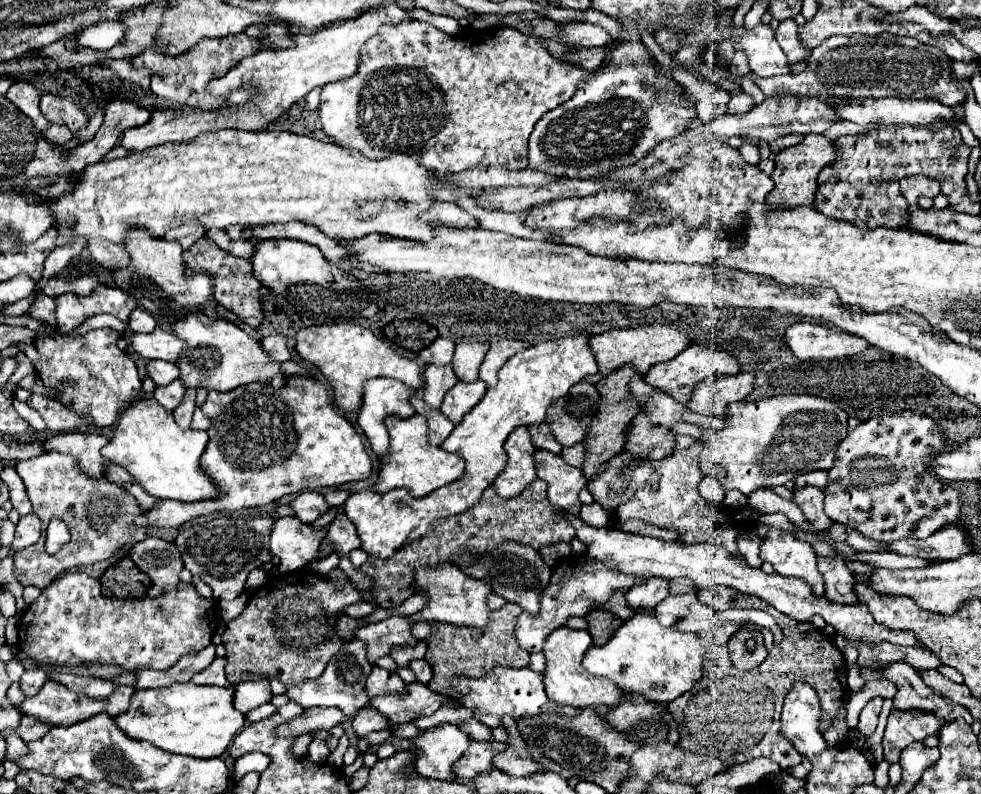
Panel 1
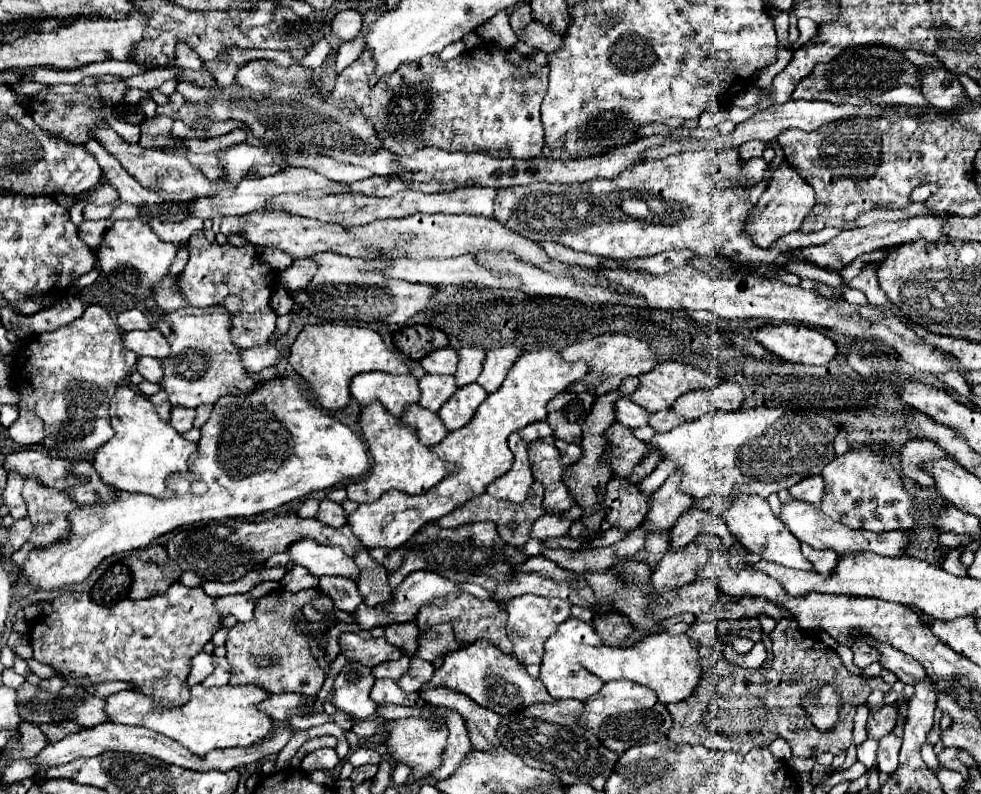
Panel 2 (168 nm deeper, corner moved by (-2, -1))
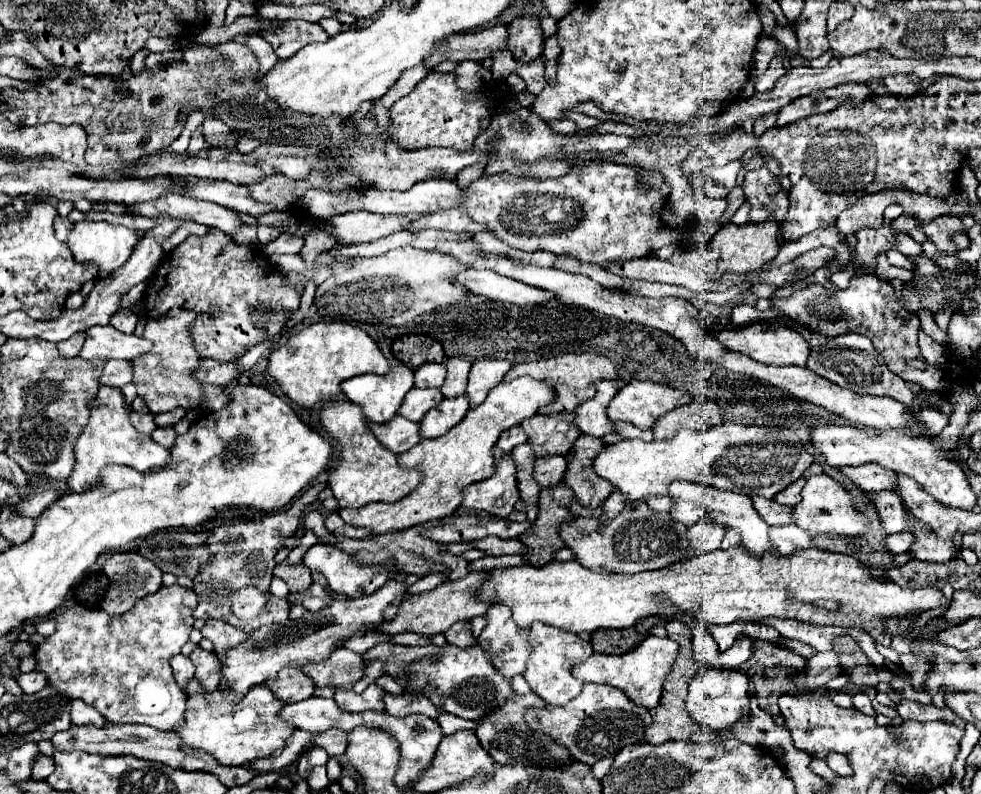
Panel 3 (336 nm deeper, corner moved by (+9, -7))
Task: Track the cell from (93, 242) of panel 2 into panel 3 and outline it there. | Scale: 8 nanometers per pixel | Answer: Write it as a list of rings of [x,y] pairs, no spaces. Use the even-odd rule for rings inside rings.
[[[56,217],[54,219],[54,227],[56,227],[56,237],[60,239],[60,241],[66,241],[66,237],[68,237],[68,233],[70,233],[70,229],[72,229],[72,223],[68,221],[68,219],[64,219],[64,217]]]

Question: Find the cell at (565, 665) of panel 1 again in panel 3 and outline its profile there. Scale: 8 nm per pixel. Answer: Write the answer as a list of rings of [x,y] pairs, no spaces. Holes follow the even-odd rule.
[[[534,623],[530,627],[530,643],[532,643],[532,649],[530,649],[532,653],[528,657],[526,671],[522,673],[524,679],[528,681],[532,691],[538,697],[542,697],[546,703],[550,703],[550,705],[568,703],[582,689],[582,681],[572,677],[570,669],[574,667],[576,657],[588,657],[594,653],[592,645],[582,641],[576,633],[570,633],[570,631],[552,627],[552,625],[544,625],[544,623]]]

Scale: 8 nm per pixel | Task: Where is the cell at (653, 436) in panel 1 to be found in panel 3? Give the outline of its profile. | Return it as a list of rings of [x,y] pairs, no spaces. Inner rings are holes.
[[[580,435],[568,453],[568,467],[564,475],[566,487],[570,487],[584,507],[600,507],[604,499],[612,493],[614,485],[598,477],[592,471],[592,459],[604,449],[604,443],[596,437]]]

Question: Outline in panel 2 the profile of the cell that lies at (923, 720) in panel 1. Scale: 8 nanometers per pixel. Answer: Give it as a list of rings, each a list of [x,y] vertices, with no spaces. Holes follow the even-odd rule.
[[[889,733],[889,735],[881,737],[879,743],[881,745],[877,751],[877,767],[879,767],[879,771],[891,775],[897,769],[897,753],[899,753],[903,741],[897,735]]]

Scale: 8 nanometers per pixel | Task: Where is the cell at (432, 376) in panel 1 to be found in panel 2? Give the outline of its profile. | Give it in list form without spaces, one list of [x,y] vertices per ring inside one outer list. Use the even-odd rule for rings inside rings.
[[[423,375],[419,379],[421,399],[419,405],[423,405],[429,411],[439,411],[441,405],[457,391],[457,383],[453,375]]]

